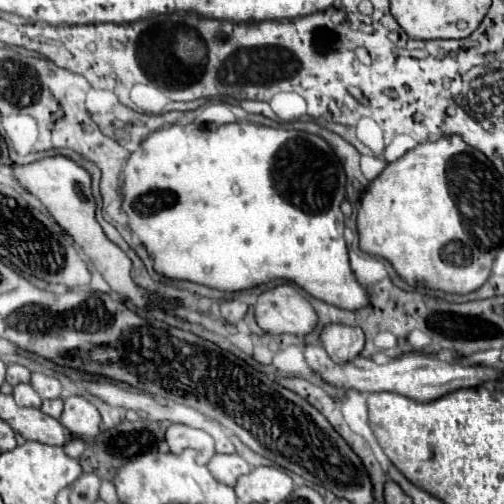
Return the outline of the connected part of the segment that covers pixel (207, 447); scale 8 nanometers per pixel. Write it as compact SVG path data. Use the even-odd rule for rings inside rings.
M170 424L166 430L166 442L172 452L182 452L184 448L198 450L198 464L206 464L214 456L214 440L204 430L196 430L184 424Z

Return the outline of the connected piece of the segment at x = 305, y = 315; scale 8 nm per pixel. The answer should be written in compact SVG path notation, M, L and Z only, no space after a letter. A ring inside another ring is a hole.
M292 284L262 292L254 304L254 316L264 332L294 336L306 336L318 320L312 304Z

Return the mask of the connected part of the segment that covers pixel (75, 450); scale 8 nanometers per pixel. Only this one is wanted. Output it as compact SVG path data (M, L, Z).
M72 434L72 436L70 436L70 440L64 444L64 450L66 450L66 454L68 454L68 456L78 458L78 456L82 454L82 450L84 450L84 440L82 440L80 436Z

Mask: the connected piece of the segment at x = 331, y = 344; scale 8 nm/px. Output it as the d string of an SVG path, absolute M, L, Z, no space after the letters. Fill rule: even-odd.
M328 324L320 332L320 340L334 362L352 360L364 348L364 332L358 326Z

